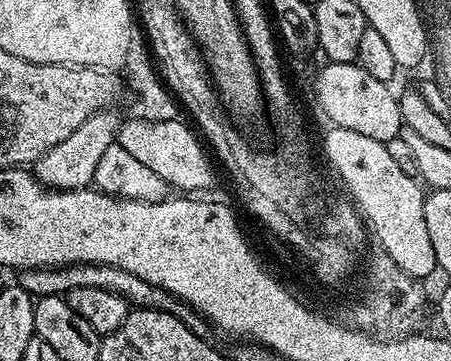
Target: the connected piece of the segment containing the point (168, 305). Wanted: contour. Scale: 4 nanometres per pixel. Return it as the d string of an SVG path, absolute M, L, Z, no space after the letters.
M70 263L67 267L31 267L28 271L21 271L18 275L19 286L24 287L33 297L41 295L64 295L79 287L90 289L107 289L110 293L118 293L133 308L152 307L155 311L165 311L183 321L196 335L207 336L210 324L203 315L192 310L181 299L174 298L169 291L155 287L150 281L142 281L142 277L134 277L126 269L118 269L114 265L94 265L93 263Z

